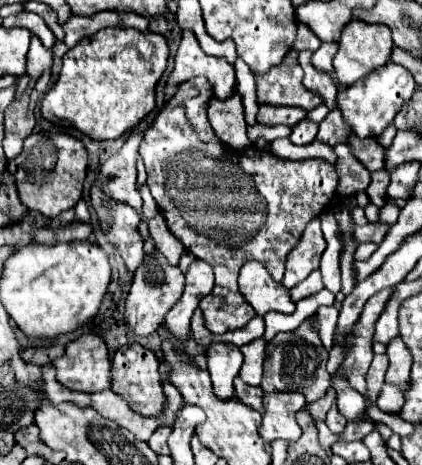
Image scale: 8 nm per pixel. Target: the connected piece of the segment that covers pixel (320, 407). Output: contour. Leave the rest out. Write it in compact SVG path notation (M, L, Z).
M331 387L329 393L325 393L325 397L321 397L319 401L315 401L315 403L309 405L309 413L311 413L315 419L325 419L327 411L329 411L329 409L333 407L333 403L335 403L335 397L337 397L337 393L335 393L335 389Z

